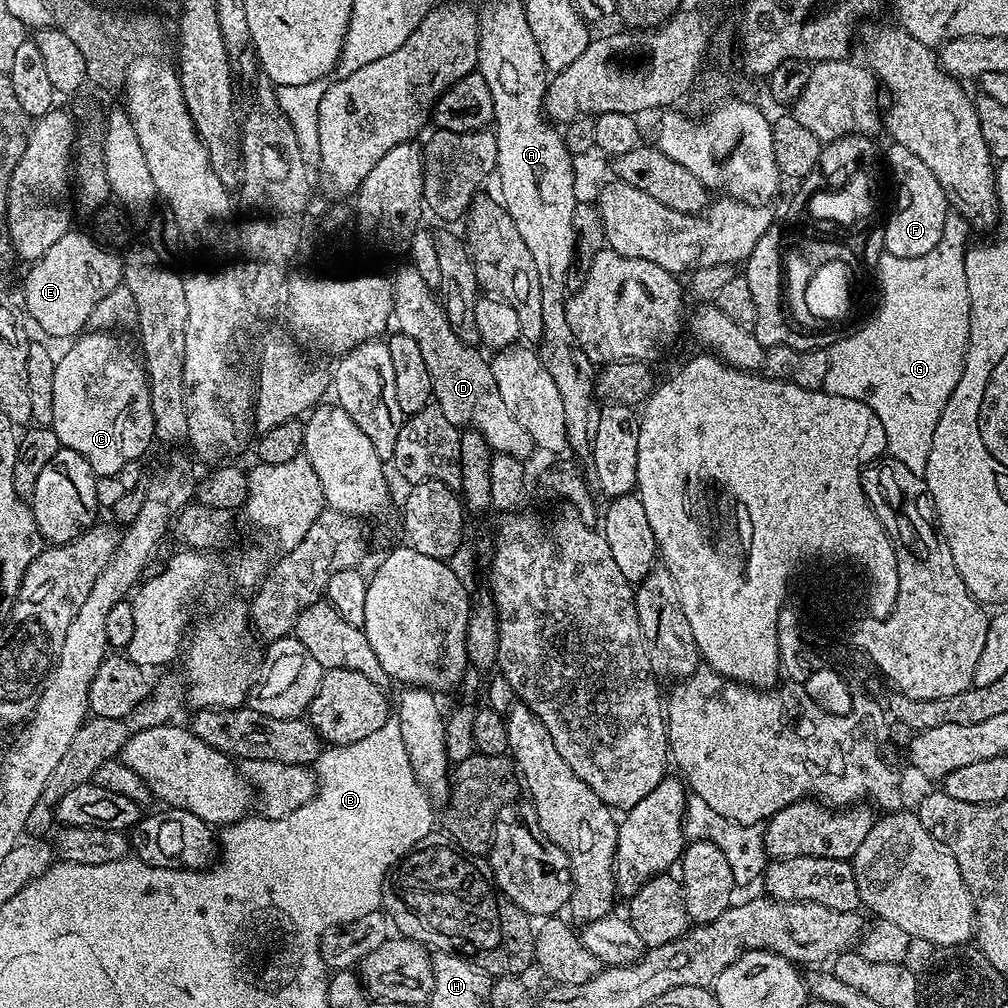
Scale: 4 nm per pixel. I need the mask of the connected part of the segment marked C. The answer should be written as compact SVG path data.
M108 330L85 331L69 343L72 345L70 345L64 353L59 353L56 361L56 369L54 370L54 418L52 419L50 427L56 431L56 437L60 439L60 443L63 447L82 454L82 458L86 458L86 462L90 462L92 471L96 473L97 477L119 477L122 466L126 466L126 462L140 460L141 457L143 457L143 452L146 451L151 444L154 444L155 437L154 414L151 413L151 394L145 365L141 363L139 359L136 361L135 358L120 345L120 340L116 336L119 335L113 334Z

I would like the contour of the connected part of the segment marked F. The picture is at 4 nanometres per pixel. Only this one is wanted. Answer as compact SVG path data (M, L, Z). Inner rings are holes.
M889 143L887 147L888 164L892 167L893 174L900 179L900 188L908 197L905 198L904 205L889 218L888 225L884 228L882 248L884 252L898 258L918 258L929 250L934 250L934 246L938 246L938 238L942 238L942 230L950 215L948 195L942 190L938 178L930 174L930 166L926 166L922 158L901 144Z

